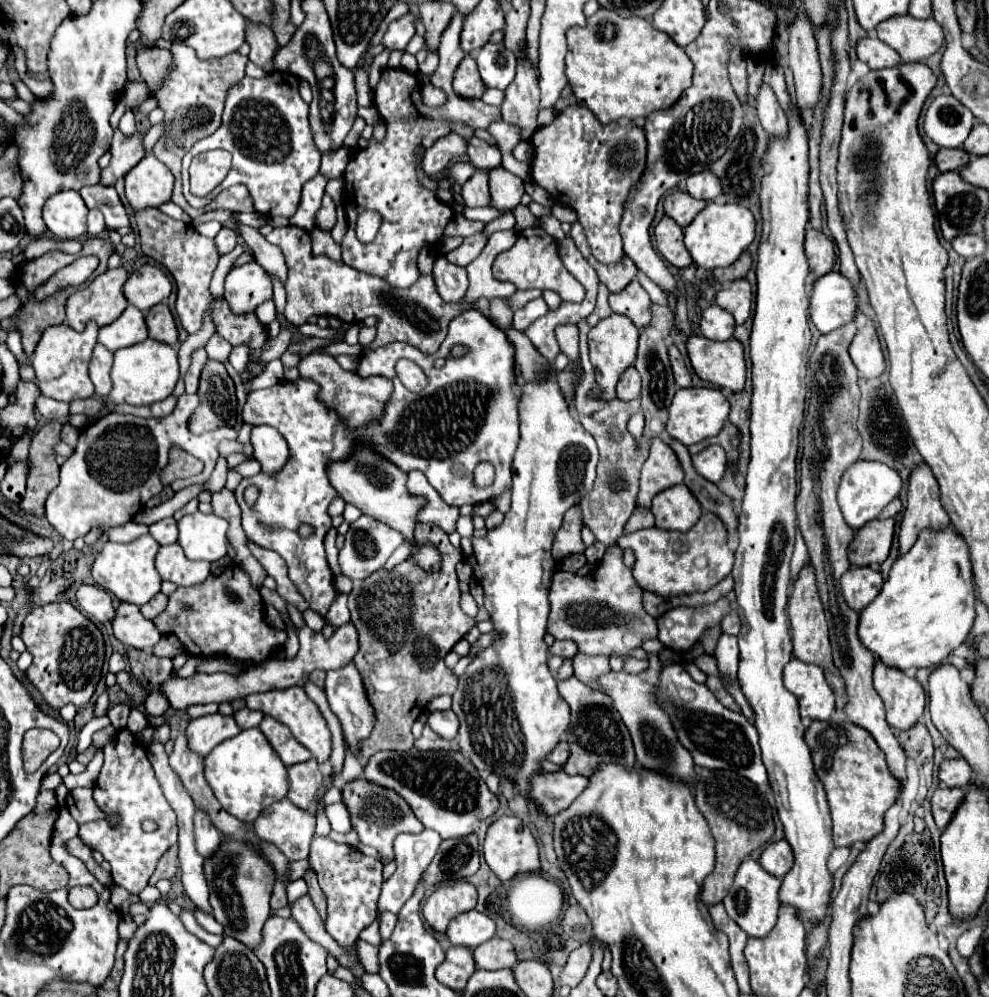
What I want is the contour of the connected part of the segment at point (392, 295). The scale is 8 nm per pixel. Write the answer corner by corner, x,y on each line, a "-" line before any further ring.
293,225
273,229
267,235
267,241
277,245
287,261
289,279
285,285
287,289
285,319
295,327
307,323
311,315
337,313
333,317
346,323
358,322
365,317
377,317
381,319
377,323
377,337
365,349
377,349
385,343
403,341
421,349
423,353
433,353
439,349
439,341
445,339
449,321
453,321
463,311
475,307
473,301
463,301
457,305
445,303
435,291
431,275
421,275
419,281
409,289
393,289
387,281
359,273
349,265
339,265
331,261
327,255
313,257
309,233

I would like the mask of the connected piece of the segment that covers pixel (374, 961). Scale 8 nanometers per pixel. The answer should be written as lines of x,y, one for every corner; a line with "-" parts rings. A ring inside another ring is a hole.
357,941
357,947
359,947
359,957
361,957
361,963
365,967
367,973
379,973
379,959
377,959
377,947
365,943
365,941

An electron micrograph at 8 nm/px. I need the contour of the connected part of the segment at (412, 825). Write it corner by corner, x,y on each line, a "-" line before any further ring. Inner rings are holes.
363,779
351,781
343,787
343,803
351,813
351,821
355,831
359,833
359,841
363,845
375,847
383,863
389,863
393,859
393,837
397,837
399,833
421,833
425,829
413,815
411,807
395,791
379,785
369,785

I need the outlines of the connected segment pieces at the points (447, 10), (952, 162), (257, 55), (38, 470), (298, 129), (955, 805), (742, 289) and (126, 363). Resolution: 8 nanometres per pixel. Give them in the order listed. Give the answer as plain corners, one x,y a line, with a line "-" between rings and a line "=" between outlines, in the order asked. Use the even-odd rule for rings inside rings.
425,1
425,5
419,5
419,13
421,13
421,21
427,29
427,45
429,49
437,49
439,47
439,37
445,31
445,27
449,25
455,9
449,3
443,1
=
939,149
935,163
939,171
959,171
969,163
969,153
965,149
=
247,21
247,43
251,45
249,59
265,69
267,73
273,71
273,57
279,49
277,39
273,37
271,29
265,29
263,25
253,25
=
49,421
33,435
33,443
29,449
29,477
27,477
27,493
21,499
19,507
25,513
43,515
45,499
51,489
59,483
59,465
53,455
53,445
59,443
59,421
=
271,73
265,79
243,77
239,83
231,85
225,99
223,123
221,127
197,141
193,149
183,157
183,195
191,207
205,207
223,189
243,183
251,191
255,209
265,215
291,217
297,211
301,199
301,187
309,181
321,163
321,153
313,145
313,129
309,125
309,105
299,95
299,77
289,73
-
209,149
225,149
233,155
233,167
209,195
197,197
189,193
189,163
195,153
=
943,787
943,789
937,789
935,795
933,795
933,817
935,817
935,823
941,831
945,831
945,827
949,825
949,819
955,817
957,809
961,807
965,799
965,793
963,789
949,789
949,787
=
739,279
729,285
723,285
723,289
717,293
715,301
721,309
729,311
735,317
737,325
743,325
751,313
751,303
753,303
753,293
751,293
749,281
=
153,339
141,341
137,345
115,351
115,361
111,369
113,389
103,399
103,403
129,403
129,405
151,405
155,401
163,401
175,389
179,379
179,363
177,349
173,345
165,345

